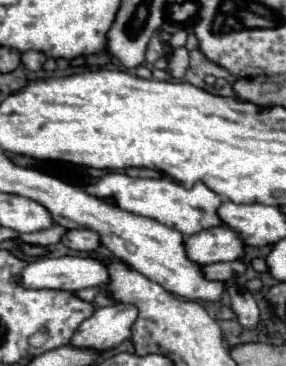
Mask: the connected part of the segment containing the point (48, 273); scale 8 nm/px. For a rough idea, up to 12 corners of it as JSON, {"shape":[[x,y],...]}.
{"shape":[[93,256],[33,260],[25,288],[107,286],[107,266]]}

